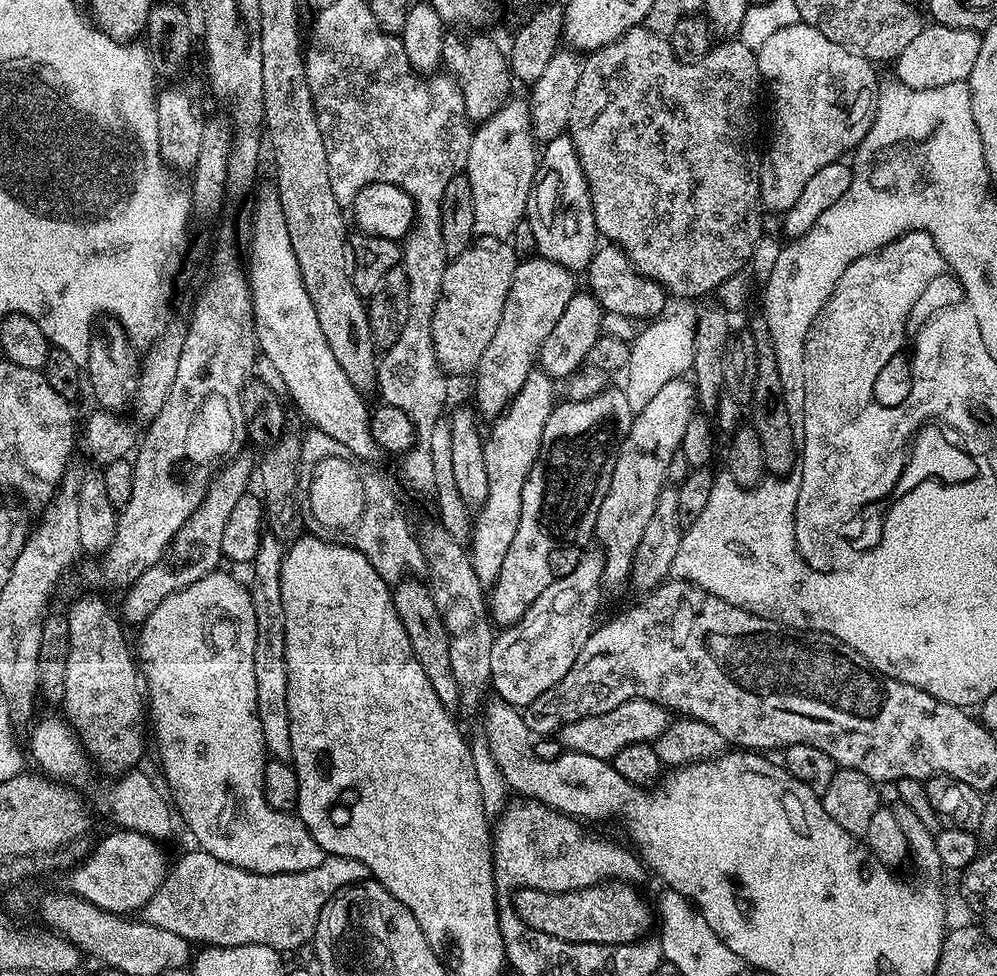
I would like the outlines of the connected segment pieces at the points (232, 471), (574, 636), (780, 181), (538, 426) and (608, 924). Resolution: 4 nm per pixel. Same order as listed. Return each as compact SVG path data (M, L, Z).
M241 454L235 460L228 461L219 472L212 478L212 483L208 486L208 493L204 495L204 500L196 513L188 519L182 526L182 530L178 532L172 545L164 553L164 557L154 566L150 566L150 570L146 570L146 574L139 576L137 580L127 589L128 594L124 598L124 616L123 619L135 626L143 625L146 618L150 618L150 614L154 614L154 610L158 610L158 606L162 606L162 602L166 602L168 598L175 592L178 592L190 586L194 582L198 582L202 578L206 578L211 572L217 571L222 564L222 534L226 531L226 521L230 519L230 514L234 510L234 506L238 506L238 498L242 498L248 491L248 483L254 480L254 460L248 457L248 454Z
M581 555L576 561L574 570L570 570L566 578L553 580L550 586L546 586L546 590L542 590L542 594L538 594L538 598L534 598L530 610L526 610L526 614L518 623L505 627L501 631L504 633L501 636L499 633L493 639L490 650L490 674L492 675L490 688L493 693L496 691L501 696L499 699L505 705L508 703L526 706L534 702L538 694L546 694L546 690L550 690L558 682L562 682L562 678L566 678L570 666L574 666L578 654L582 654L582 646L586 646L586 642L592 637L597 627L596 611L600 608L600 587L605 587L605 584L603 555Z
M803 22L778 30L767 42L755 49L761 81L772 95L772 141L766 144L760 162L760 203L765 213L783 214L798 202L806 182L822 170L822 166L837 163L851 153L866 138L876 117L878 79L873 61L858 54L850 54L838 42L830 42L822 30Z
M533 370L526 378L522 390L508 404L507 408L495 419L492 433L487 433L484 441L484 457L486 458L486 478L490 481L490 490L486 494L486 502L478 510L472 538L470 541L470 555L474 574L478 574L478 582L490 586L498 578L502 571L502 562L509 552L510 546L514 543L514 534L518 534L518 522L522 518L522 490L534 462L540 456L542 446L542 430L546 430L546 418L550 418L552 409L558 403L556 397L557 385L551 376L547 376L542 370Z
M605 882L593 888L583 888L573 892L543 892L533 888L517 888L512 902L520 922L526 929L533 928L542 934L562 938L562 942L575 944L635 944L643 941L648 927L654 924L654 908L640 897L639 887L623 882Z

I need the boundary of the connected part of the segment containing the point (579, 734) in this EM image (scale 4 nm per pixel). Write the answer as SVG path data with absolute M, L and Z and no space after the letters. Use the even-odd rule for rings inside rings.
M631 700L622 702L622 706L614 710L606 710L606 714L582 718L563 725L558 733L558 739L567 751L590 754L594 758L611 761L612 756L618 754L618 750L622 750L624 746L656 741L670 727L668 719L670 713L661 704L649 700Z

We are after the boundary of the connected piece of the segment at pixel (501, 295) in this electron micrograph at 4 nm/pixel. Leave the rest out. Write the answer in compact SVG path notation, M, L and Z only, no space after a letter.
M482 236L462 254L453 257L442 278L440 300L435 306L434 318L431 322L432 337L434 338L435 354L440 367L447 375L471 375L482 358L482 353L494 338L494 333L501 321L502 307L505 306L506 294L509 293L513 281L514 270L519 261L515 256L509 241Z

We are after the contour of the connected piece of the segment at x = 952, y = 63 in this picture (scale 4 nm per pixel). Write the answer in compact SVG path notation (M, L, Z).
M929 23L895 60L895 79L907 88L937 88L950 86L950 82L967 81L970 70L974 70L974 62L978 62L981 39L981 33L974 28Z

